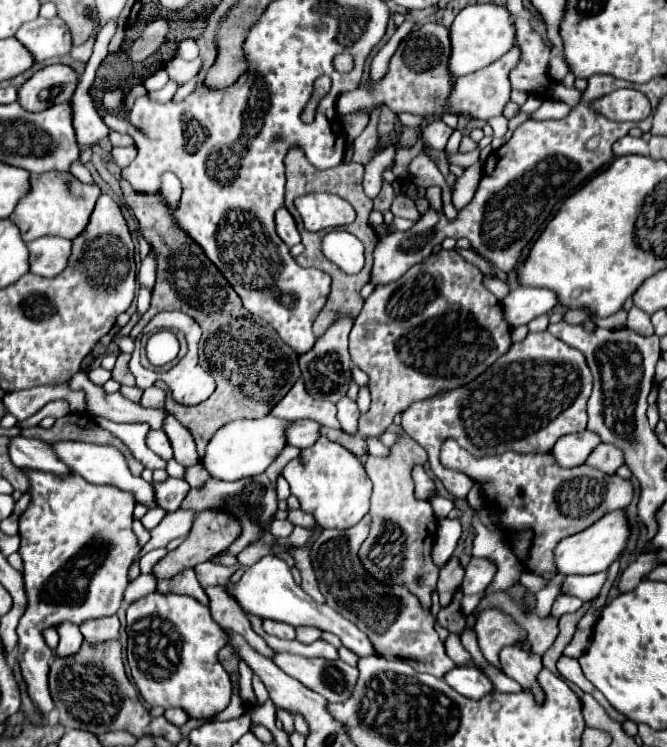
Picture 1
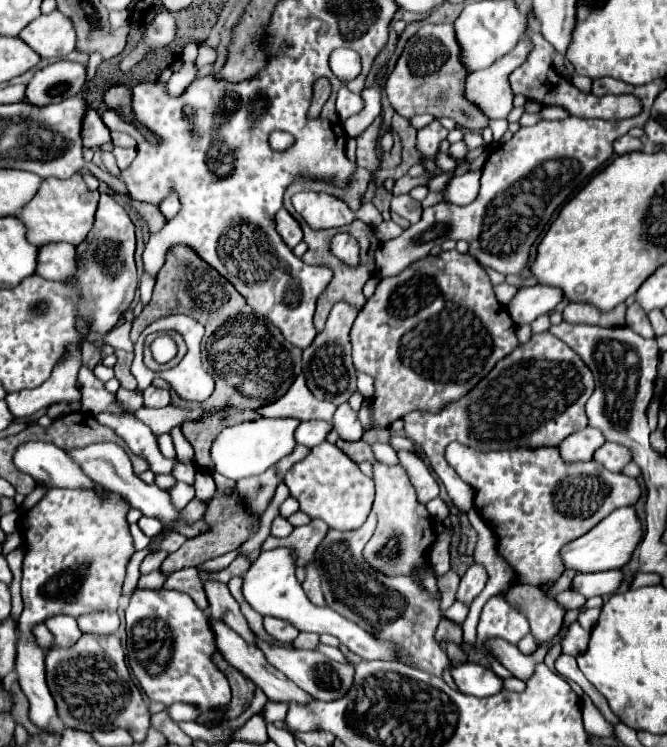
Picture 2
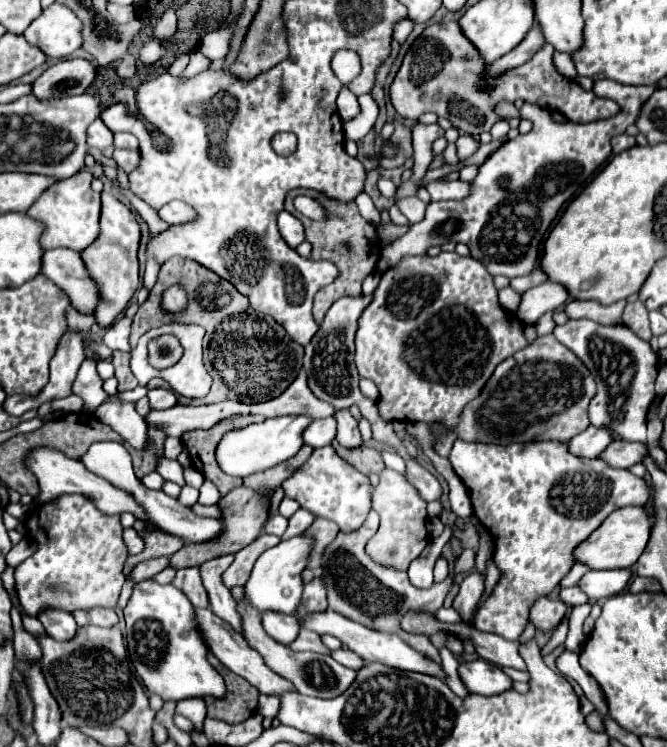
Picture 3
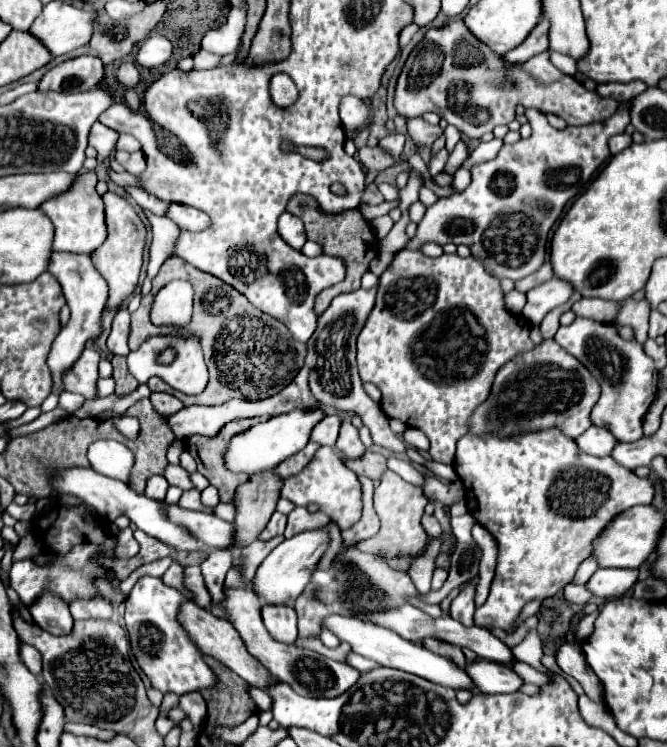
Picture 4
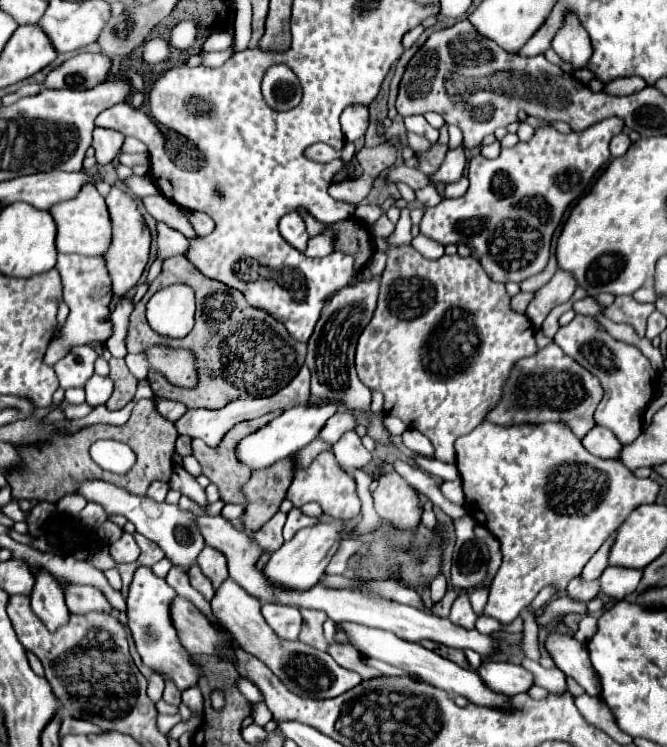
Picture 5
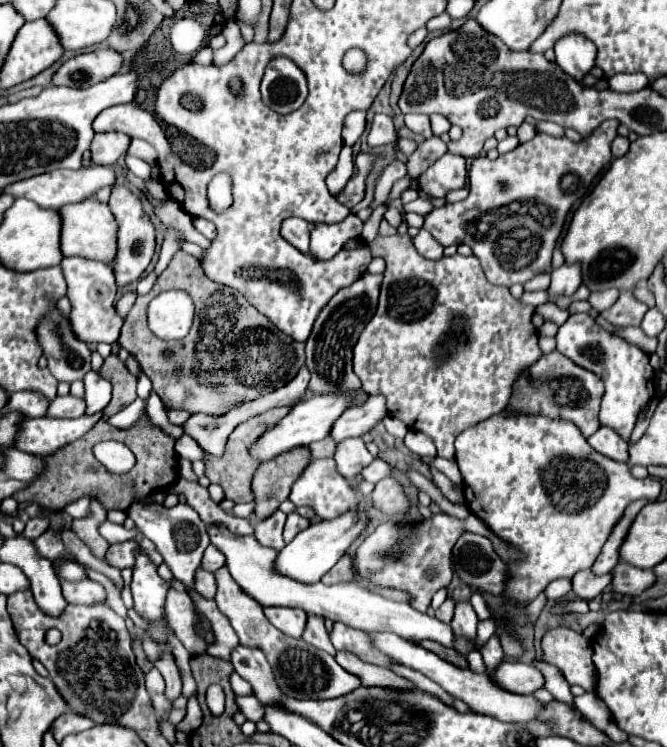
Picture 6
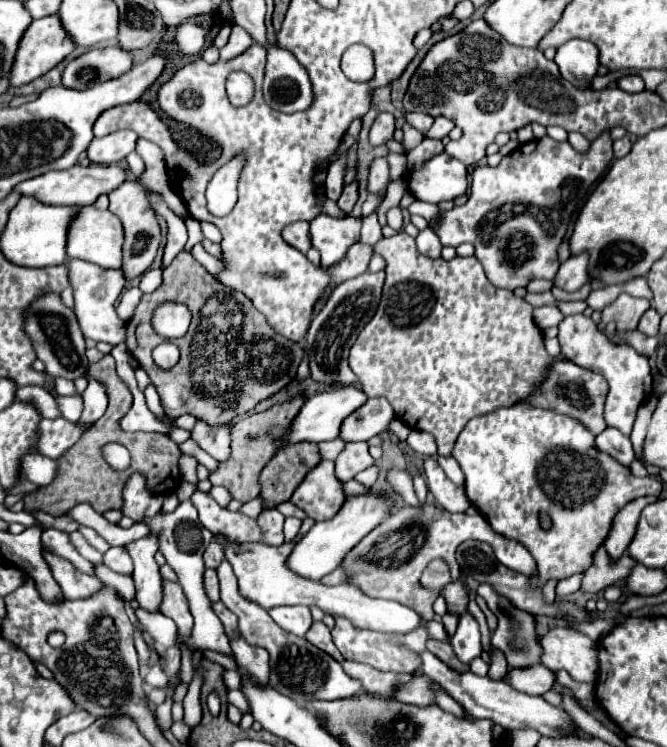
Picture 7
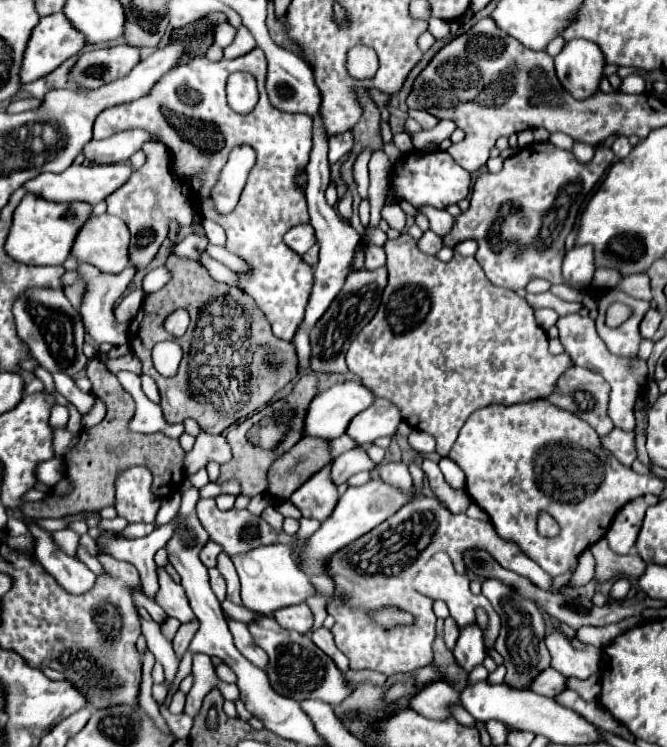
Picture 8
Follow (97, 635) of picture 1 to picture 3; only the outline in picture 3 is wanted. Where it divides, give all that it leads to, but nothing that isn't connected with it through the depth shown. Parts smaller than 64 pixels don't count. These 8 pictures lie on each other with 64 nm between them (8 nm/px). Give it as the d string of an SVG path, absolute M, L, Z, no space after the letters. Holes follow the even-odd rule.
M80 610L80 614L74 614L78 626L100 626L100 628L112 628L118 624L118 614L114 610Z

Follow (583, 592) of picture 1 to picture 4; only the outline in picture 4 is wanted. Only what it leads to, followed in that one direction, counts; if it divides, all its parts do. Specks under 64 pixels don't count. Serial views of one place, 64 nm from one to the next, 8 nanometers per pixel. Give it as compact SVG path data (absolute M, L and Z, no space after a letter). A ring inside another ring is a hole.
M606 568L606 570L596 570L586 582L586 588L590 590L592 596L610 600L626 594L636 580L638 580L638 570Z

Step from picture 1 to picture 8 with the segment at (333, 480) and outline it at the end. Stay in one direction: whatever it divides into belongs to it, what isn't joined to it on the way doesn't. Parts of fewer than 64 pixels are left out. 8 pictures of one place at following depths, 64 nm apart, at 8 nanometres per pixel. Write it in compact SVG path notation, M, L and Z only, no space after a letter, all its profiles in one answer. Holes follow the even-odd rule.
M330 464L312 474L292 496L290 500L306 518L324 520L328 518L338 504L338 488L330 478Z

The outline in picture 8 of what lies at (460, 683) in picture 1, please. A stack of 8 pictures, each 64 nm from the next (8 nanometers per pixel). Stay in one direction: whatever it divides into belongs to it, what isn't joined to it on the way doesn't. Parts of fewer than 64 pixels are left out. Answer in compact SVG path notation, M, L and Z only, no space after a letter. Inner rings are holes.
M546 668L546 670L542 670L542 672L530 682L530 688L528 688L528 690L552 698L552 696L556 696L558 692L564 690L564 682L566 682L566 678L564 678L560 672L552 670L552 668Z

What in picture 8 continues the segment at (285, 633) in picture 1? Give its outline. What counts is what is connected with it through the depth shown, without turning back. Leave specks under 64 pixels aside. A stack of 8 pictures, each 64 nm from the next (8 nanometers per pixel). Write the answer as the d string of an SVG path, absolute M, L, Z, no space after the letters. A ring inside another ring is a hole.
M296 604L296 606L280 608L274 612L274 618L282 628L296 630L300 634L306 634L314 624L314 618L312 618L308 604Z

